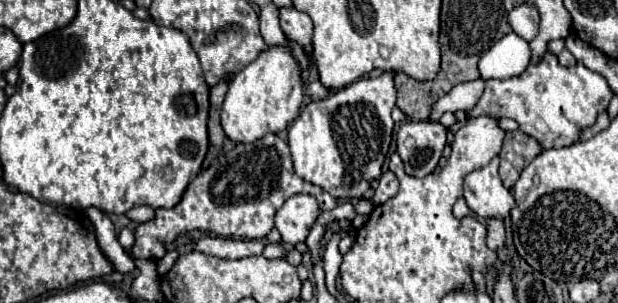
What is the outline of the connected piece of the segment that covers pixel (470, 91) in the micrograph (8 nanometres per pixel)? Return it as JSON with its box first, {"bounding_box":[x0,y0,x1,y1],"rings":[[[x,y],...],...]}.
{"bounding_box":[429,77,485,123],"rings":[[[481,77],[475,79],[475,81],[463,81],[463,83],[453,85],[453,89],[449,93],[445,93],[443,97],[439,97],[433,103],[429,121],[437,123],[441,119],[441,115],[447,113],[447,111],[455,113],[457,109],[461,109],[461,111],[469,113],[475,107],[475,103],[479,101],[479,97],[483,93],[483,87],[485,87],[485,81]]]}

